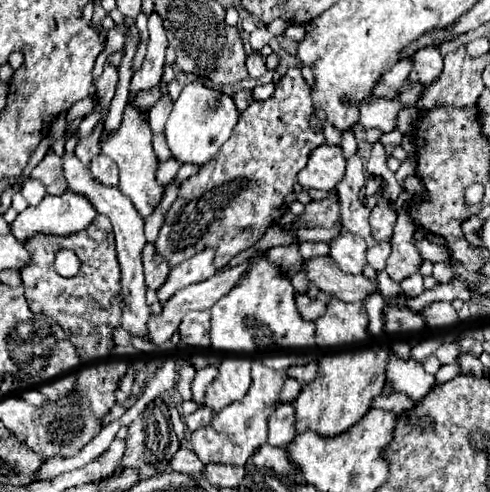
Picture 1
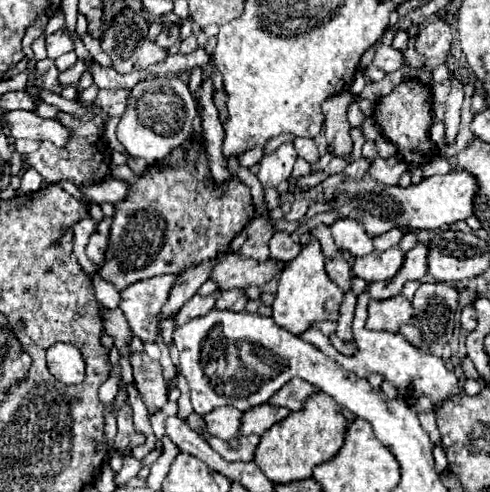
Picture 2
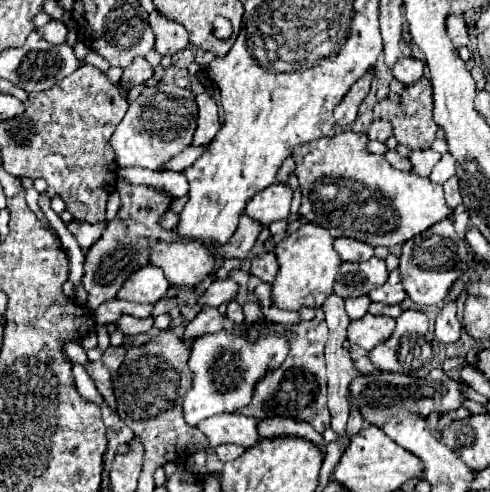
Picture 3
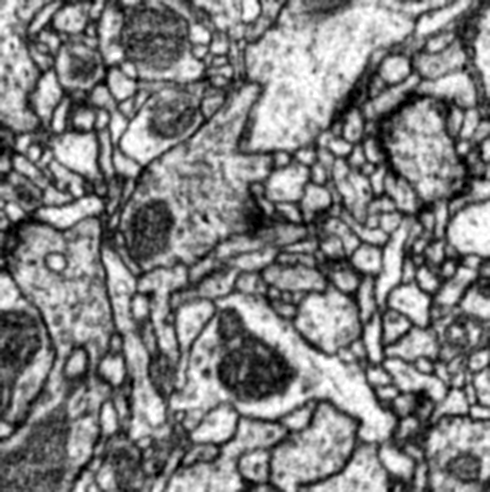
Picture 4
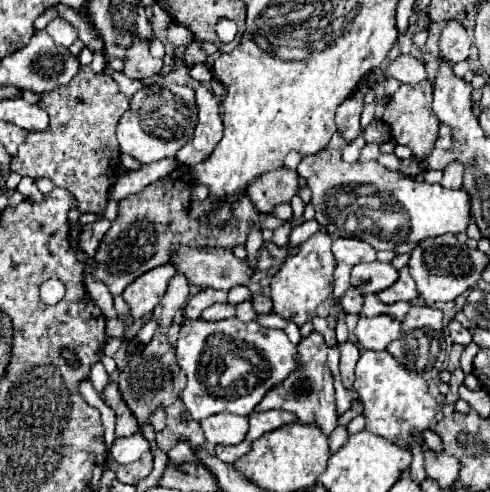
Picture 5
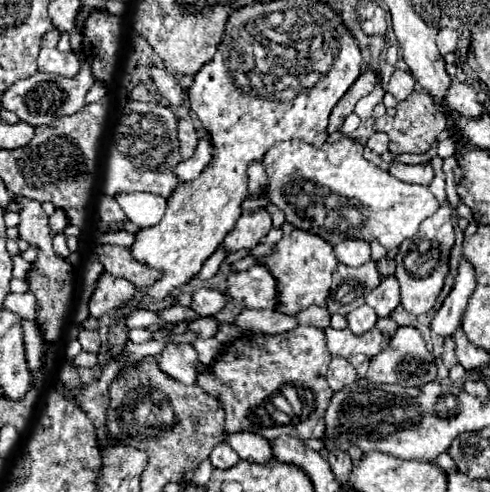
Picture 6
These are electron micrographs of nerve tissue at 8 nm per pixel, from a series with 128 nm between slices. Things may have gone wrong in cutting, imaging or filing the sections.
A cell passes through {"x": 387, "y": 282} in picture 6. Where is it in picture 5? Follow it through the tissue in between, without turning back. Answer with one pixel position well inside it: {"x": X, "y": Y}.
{"x": 405, "y": 290}

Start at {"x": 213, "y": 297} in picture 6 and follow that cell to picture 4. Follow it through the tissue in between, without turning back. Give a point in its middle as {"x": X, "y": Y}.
{"x": 189, "y": 321}

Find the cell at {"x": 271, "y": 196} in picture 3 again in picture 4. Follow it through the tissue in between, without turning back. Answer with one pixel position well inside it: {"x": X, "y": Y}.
{"x": 287, "y": 187}

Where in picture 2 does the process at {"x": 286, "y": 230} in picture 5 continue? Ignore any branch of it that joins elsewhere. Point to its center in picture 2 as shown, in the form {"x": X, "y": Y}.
{"x": 281, "y": 246}

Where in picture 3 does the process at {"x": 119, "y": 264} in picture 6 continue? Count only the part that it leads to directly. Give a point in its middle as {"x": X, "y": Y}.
{"x": 184, "y": 263}

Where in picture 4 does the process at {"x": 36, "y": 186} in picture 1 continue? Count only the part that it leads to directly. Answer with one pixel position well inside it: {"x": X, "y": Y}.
{"x": 13, "y": 211}

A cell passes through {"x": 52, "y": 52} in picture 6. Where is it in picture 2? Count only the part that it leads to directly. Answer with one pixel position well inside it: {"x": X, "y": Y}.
{"x": 59, "y": 43}

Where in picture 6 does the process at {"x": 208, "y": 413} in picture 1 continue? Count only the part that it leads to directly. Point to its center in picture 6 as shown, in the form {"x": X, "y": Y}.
{"x": 225, "y": 457}

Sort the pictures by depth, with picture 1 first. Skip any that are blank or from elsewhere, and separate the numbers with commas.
1, 4, 2, 5, 3, 6

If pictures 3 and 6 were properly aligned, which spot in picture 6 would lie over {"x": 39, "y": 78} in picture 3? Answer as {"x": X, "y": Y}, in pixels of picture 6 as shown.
{"x": 57, "y": 109}

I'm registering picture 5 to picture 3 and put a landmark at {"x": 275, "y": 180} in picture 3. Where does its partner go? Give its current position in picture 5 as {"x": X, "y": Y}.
{"x": 275, "y": 180}

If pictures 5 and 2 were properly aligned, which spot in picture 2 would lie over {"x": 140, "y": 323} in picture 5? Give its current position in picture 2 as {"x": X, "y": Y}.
{"x": 139, "y": 328}

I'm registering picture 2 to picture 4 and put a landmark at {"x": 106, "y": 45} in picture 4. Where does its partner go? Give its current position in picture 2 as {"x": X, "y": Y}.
{"x": 91, "y": 50}

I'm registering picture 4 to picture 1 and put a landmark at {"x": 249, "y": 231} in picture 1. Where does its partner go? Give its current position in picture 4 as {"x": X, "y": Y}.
{"x": 216, "y": 233}

